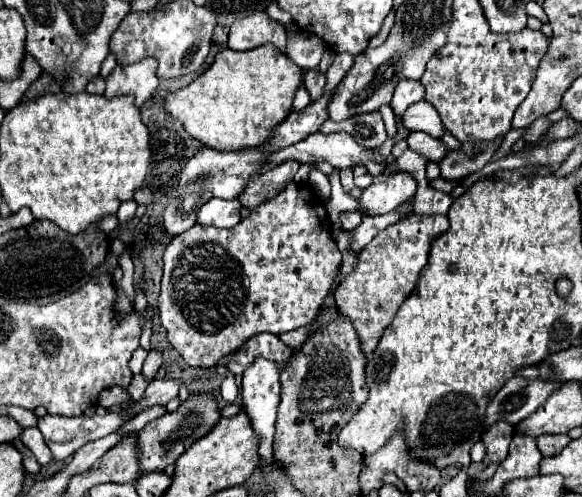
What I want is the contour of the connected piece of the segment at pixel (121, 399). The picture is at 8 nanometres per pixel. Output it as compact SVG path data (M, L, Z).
M111 387L111 389L105 389L101 395L99 395L99 405L103 407L113 407L113 405L125 405L127 403L127 393L123 387Z

